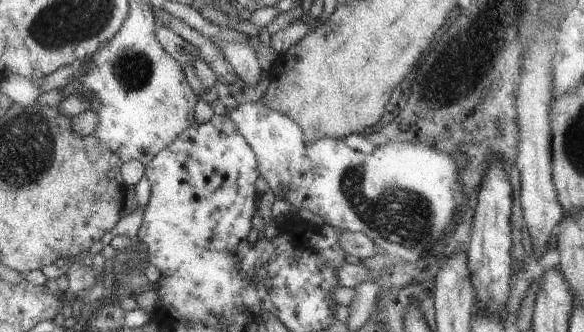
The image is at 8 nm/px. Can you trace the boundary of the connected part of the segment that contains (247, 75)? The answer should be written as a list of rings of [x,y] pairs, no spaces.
[[[216,42],[222,55],[231,65],[234,75],[247,87],[258,85],[262,70],[254,57],[254,50],[246,43]]]

